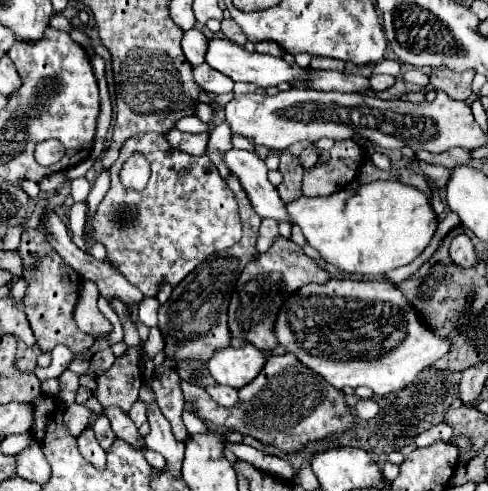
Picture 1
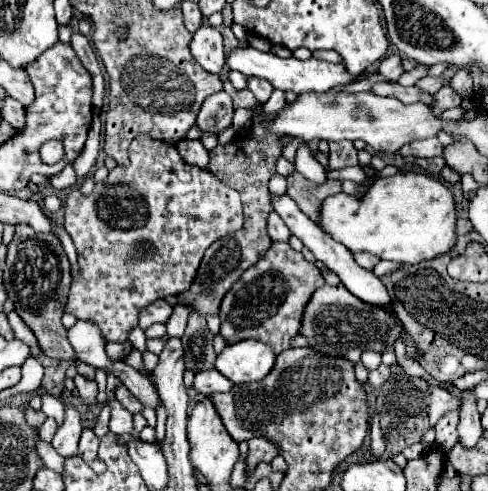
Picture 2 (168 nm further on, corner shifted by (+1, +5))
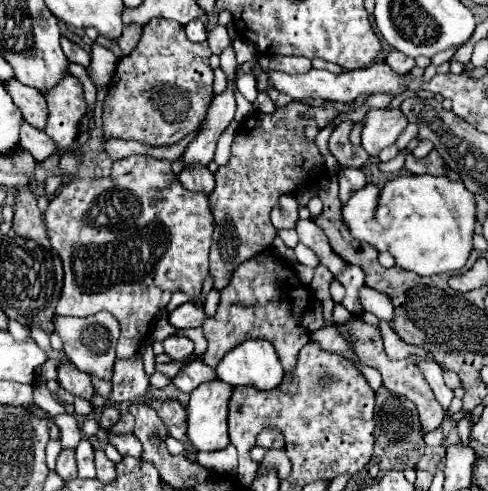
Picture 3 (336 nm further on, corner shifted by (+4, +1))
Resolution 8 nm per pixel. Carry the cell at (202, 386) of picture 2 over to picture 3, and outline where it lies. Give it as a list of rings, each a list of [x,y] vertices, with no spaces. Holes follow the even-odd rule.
[[[192,361],[188,363],[174,379],[172,383],[180,389],[180,391],[186,391],[190,393],[192,389],[196,389],[200,383],[206,383],[206,381],[212,381],[216,379],[216,371],[210,369],[208,365],[204,365],[202,361]]]

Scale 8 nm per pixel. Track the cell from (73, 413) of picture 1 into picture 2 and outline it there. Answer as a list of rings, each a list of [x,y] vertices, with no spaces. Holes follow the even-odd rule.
[[[65,405],[65,421],[59,425],[59,429],[57,429],[51,445],[63,457],[77,455],[77,443],[79,443],[81,431],[83,431],[81,413],[73,405]]]

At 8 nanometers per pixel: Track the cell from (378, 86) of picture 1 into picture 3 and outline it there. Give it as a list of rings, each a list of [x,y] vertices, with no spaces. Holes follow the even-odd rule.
[[[392,49],[388,55],[386,55],[386,63],[396,71],[396,73],[408,73],[416,63],[412,57],[408,55],[402,55],[400,51]]]

